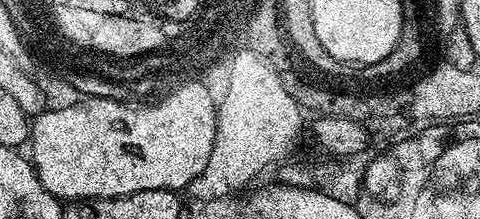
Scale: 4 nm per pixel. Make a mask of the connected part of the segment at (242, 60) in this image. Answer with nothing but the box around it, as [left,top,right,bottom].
[185,51,305,203]

